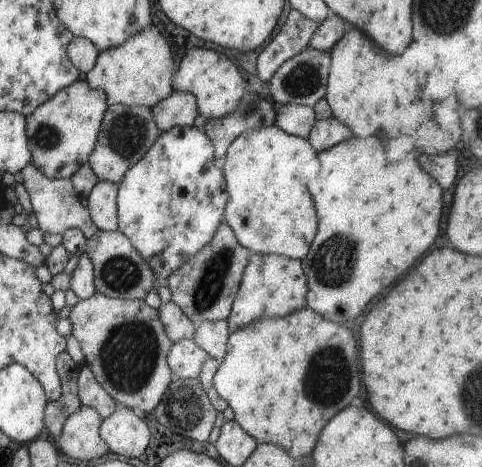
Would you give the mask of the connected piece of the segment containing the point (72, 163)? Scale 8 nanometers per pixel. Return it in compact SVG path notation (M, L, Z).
M77 79L63 87L34 113L26 117L31 164L48 176L48 179L71 178L82 164L88 163L109 105L107 93L92 88L87 80Z

